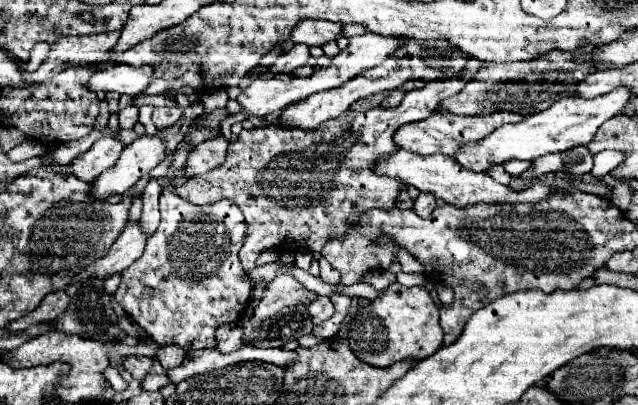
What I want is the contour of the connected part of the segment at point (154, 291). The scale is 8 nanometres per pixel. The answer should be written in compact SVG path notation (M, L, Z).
M173 184L163 186L163 190L161 190L161 224L159 224L159 228L155 230L155 234L149 236L143 256L137 258L137 260L121 274L123 280L121 280L121 284L119 284L117 292L115 292L115 302L117 302L117 304L149 334L149 338L153 338L157 344L163 344L163 346L165 346L165 344L179 344L179 346L185 346L187 352L189 352L189 350L199 350L199 348L213 348L213 346L215 346L215 330L217 330L217 326L219 326L221 322L223 322L223 324L235 322L235 320L239 318L239 314L243 314L243 310L239 310L239 308L243 308L243 306L247 304L249 296L251 296L251 280L247 278L247 274L245 274L245 270L243 270L243 266L241 266L241 260L239 260L239 256L237 256L237 252L239 252L241 246L243 246L243 238L245 238L247 224L245 224L245 220L243 220L241 210L239 210L233 202L219 200L219 202L213 202L211 206L195 206L195 204L191 204L191 202L179 198L179 194L175 194L173 190L175 190Z

